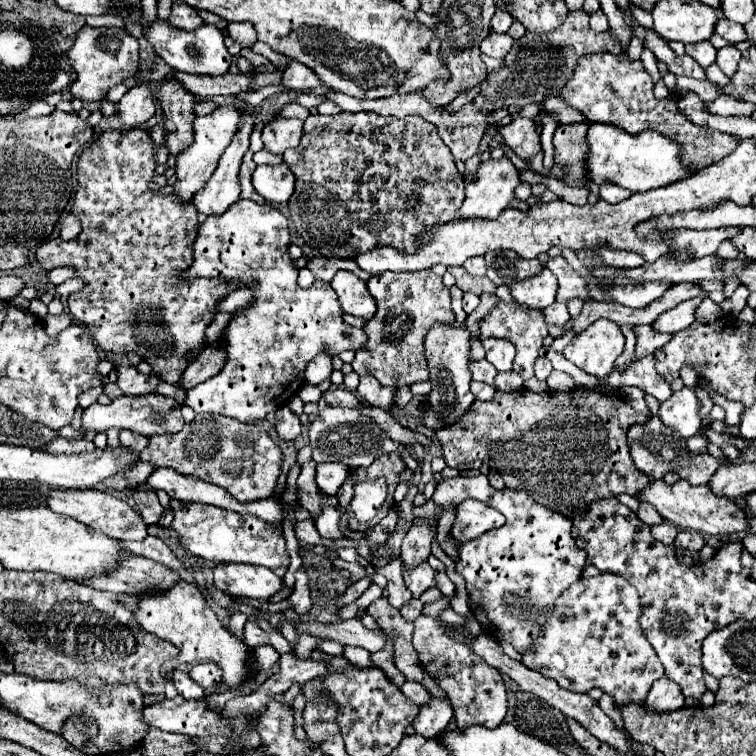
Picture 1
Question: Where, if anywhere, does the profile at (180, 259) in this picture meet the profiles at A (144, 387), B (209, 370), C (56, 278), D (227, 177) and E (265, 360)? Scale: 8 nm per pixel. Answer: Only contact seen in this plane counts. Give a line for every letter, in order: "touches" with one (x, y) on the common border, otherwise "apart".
A: touches (156, 374)
B: touches (181, 374)
C: touches (66, 265)
D: touches (194, 206)
E: touches (201, 277)

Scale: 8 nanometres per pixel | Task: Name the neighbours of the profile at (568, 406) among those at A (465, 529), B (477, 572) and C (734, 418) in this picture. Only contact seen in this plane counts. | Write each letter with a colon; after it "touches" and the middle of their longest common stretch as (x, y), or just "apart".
A: apart
B: touches (539, 503)
C: apart

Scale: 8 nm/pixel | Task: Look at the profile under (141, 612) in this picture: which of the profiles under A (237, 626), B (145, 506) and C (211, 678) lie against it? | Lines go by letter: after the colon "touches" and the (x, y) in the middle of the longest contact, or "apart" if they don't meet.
A: touches (234, 635)
B: apart
C: touches (213, 663)

